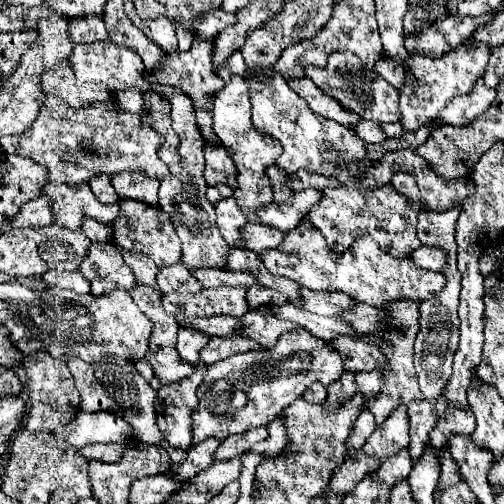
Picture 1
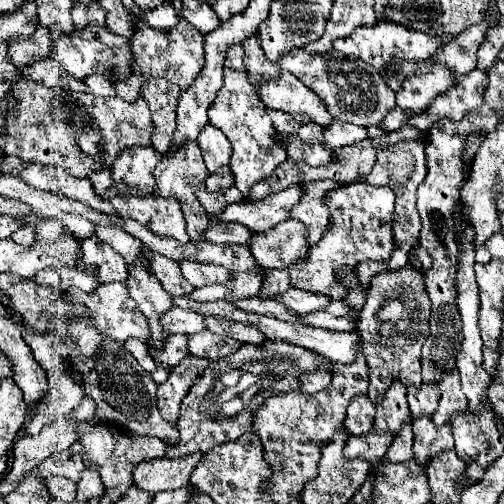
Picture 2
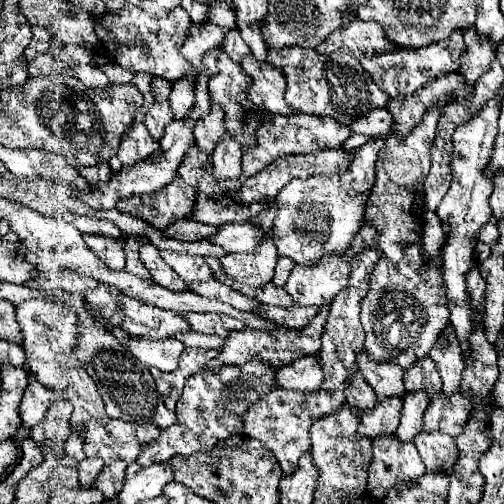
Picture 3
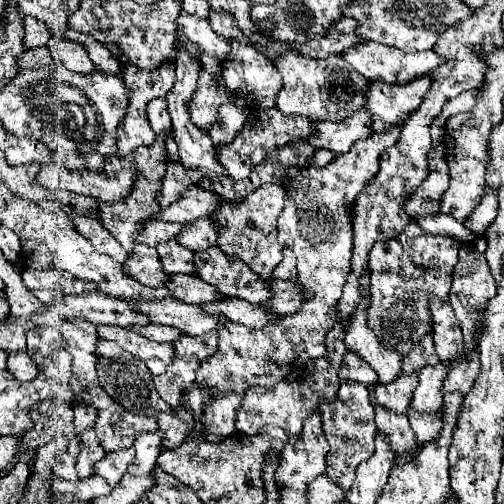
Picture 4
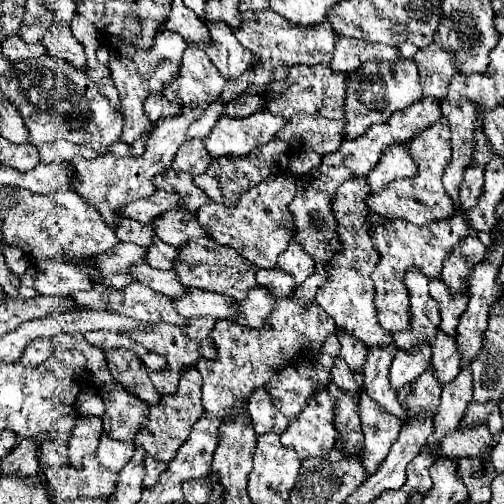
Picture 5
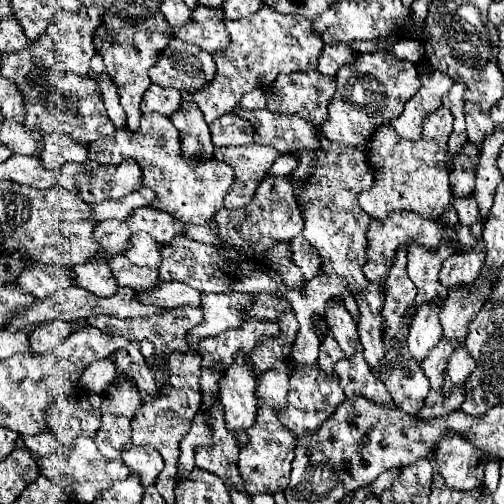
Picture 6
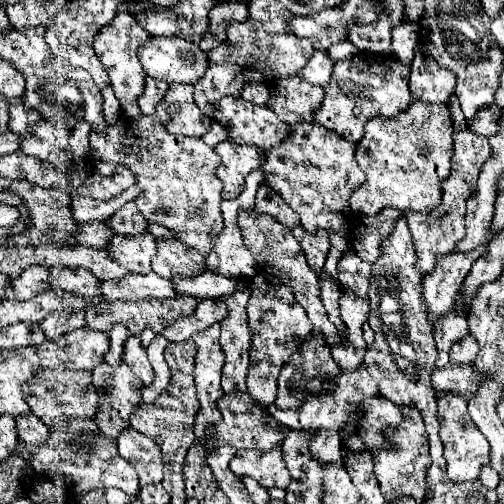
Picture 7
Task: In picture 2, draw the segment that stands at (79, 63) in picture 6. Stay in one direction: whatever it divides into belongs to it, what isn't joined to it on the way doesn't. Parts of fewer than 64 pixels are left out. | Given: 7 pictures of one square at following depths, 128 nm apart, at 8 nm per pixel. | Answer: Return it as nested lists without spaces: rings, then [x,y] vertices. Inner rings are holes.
[[[86,76],[84,78],[84,84],[88,86],[88,92],[94,94],[94,96],[116,96],[116,90],[114,90],[114,84],[110,80],[106,80],[104,76]]]

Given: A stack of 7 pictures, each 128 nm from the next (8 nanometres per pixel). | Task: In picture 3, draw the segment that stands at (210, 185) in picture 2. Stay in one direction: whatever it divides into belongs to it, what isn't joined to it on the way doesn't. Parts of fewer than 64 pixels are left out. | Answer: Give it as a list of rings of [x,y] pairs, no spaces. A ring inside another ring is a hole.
[[[224,132],[224,138],[214,148],[214,176],[218,180],[224,178],[238,178],[240,176],[240,144],[234,142],[230,132]]]

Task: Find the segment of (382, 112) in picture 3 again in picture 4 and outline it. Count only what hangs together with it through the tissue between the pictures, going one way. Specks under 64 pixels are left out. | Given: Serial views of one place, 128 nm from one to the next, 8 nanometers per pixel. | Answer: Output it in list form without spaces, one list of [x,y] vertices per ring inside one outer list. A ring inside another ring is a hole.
[[[364,108],[340,122],[316,120],[314,136],[310,136],[306,142],[312,148],[324,148],[336,154],[346,154],[356,140],[368,138],[372,134],[372,130],[368,128],[368,120],[370,114]]]

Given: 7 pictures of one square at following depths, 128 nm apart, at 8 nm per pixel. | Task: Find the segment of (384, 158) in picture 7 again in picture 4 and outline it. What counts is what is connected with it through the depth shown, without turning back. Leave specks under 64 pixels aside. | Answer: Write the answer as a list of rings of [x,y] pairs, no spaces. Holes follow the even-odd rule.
[[[432,146],[428,150],[428,176],[404,202],[404,212],[418,220],[424,216],[440,214],[440,198],[448,188],[448,162],[444,146]]]

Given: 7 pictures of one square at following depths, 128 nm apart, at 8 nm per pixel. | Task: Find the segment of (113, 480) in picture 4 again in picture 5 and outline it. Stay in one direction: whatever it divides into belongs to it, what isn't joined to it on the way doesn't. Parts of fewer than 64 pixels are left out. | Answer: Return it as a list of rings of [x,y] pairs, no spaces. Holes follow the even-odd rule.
[[[108,434],[100,436],[100,444],[96,450],[96,458],[100,460],[100,464],[112,472],[120,472],[124,468],[124,464],[128,464],[128,460],[134,454],[134,444],[128,442],[118,442],[108,438]]]

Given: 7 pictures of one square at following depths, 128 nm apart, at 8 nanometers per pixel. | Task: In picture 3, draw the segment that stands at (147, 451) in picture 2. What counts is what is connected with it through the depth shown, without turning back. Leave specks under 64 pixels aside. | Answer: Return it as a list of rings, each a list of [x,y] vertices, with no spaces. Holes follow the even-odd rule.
[[[42,298],[26,300],[16,306],[16,322],[20,324],[22,346],[26,350],[26,366],[30,368],[30,372],[36,376],[40,384],[50,386],[54,390],[62,390],[64,398],[74,406],[70,422],[72,430],[76,430],[78,426],[84,426],[86,430],[86,442],[84,442],[86,456],[100,456],[104,464],[110,464],[112,460],[118,458],[124,458],[128,464],[132,464],[140,454],[140,448],[144,448],[148,440],[156,440],[160,428],[152,424],[132,424],[132,422],[112,420],[106,414],[96,382],[88,376],[84,362],[74,356],[76,338],[82,330],[74,308],[62,302],[46,302]]]

